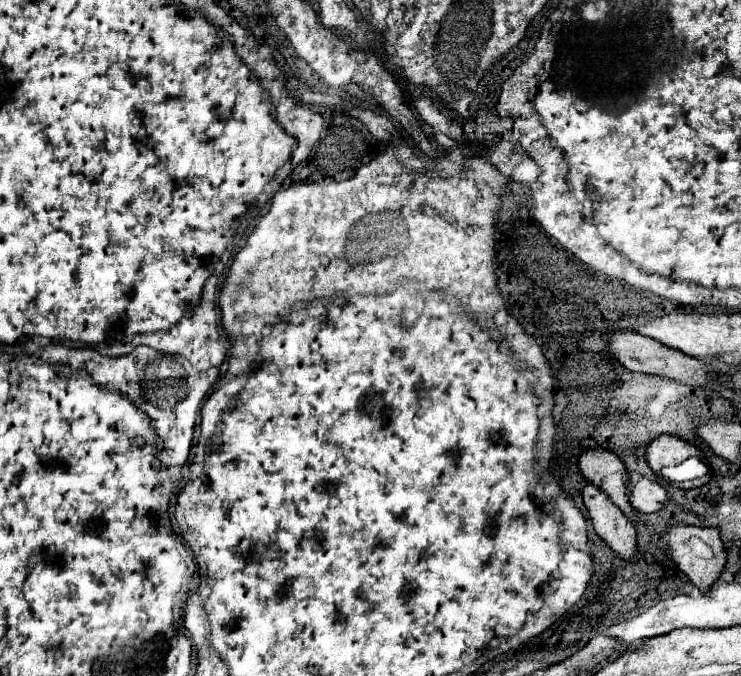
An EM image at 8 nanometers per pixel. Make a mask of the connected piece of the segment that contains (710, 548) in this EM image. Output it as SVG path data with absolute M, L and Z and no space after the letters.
M671 525L663 535L663 543L665 543L667 555L691 579L691 583L697 585L701 591L709 591L725 565L725 549L719 539L719 531L691 527L691 525Z

